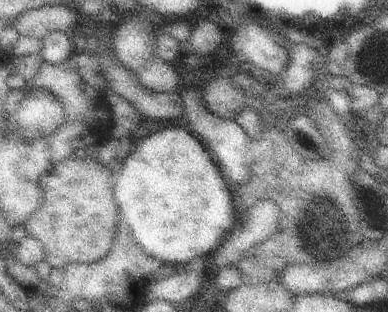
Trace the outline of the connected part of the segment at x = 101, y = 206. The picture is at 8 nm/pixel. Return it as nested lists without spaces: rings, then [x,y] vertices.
[[[66,159],[54,167],[52,173],[40,179],[44,203],[32,213],[24,227],[32,239],[38,239],[46,251],[46,263],[54,269],[68,263],[98,263],[108,257],[116,229],[122,221],[118,203],[114,199],[114,177],[106,165],[96,159]]]

